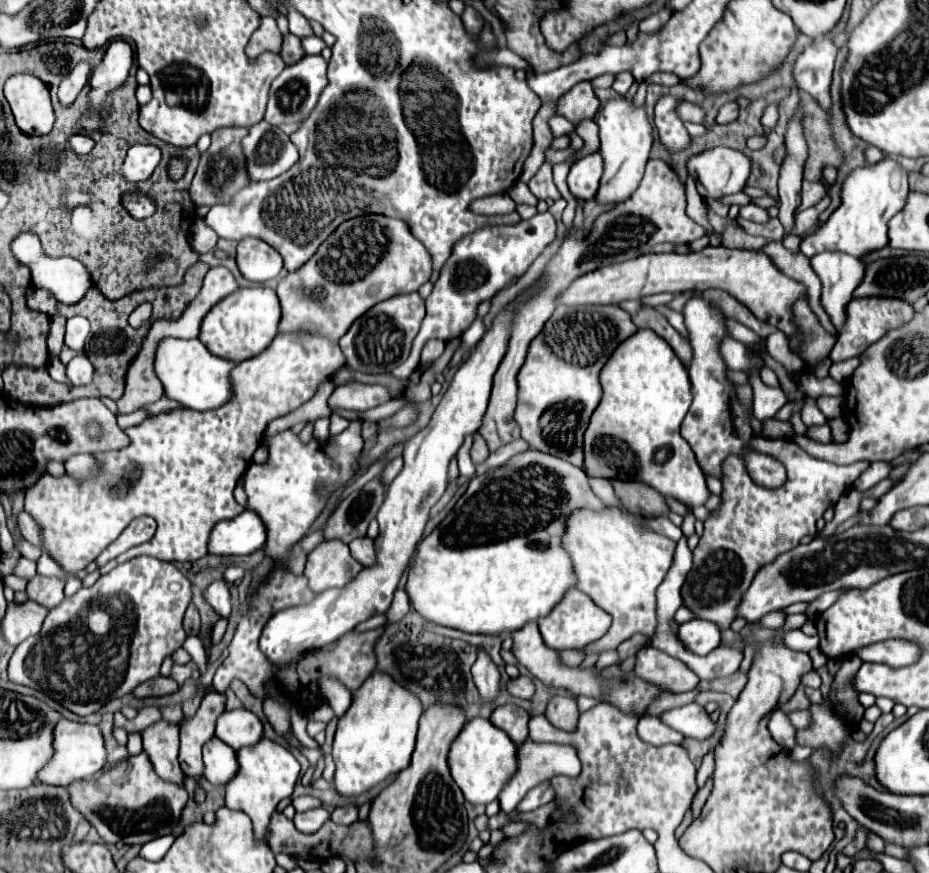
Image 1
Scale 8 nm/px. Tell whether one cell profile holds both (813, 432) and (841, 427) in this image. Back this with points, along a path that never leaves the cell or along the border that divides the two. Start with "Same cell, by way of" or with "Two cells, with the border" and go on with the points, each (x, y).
Two cells, with the border (828, 422), (831, 428), (831, 437), (833, 439), (833, 444)

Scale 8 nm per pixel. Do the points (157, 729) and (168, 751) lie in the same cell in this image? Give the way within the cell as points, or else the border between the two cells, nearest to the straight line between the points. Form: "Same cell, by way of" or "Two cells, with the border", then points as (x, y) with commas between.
Same cell, by way of (171, 741)

